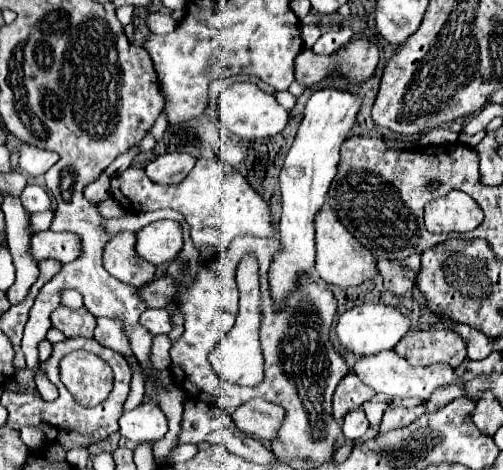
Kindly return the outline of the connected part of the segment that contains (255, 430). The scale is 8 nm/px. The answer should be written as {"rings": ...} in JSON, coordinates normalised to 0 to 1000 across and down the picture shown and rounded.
{"rings":[[[503,847],[467,868],[459,889],[479,919],[515,928],[515,936],[539,936],[539,928],[547,928],[547,911],[563,898],[563,868],[547,868],[547,860]]]}

